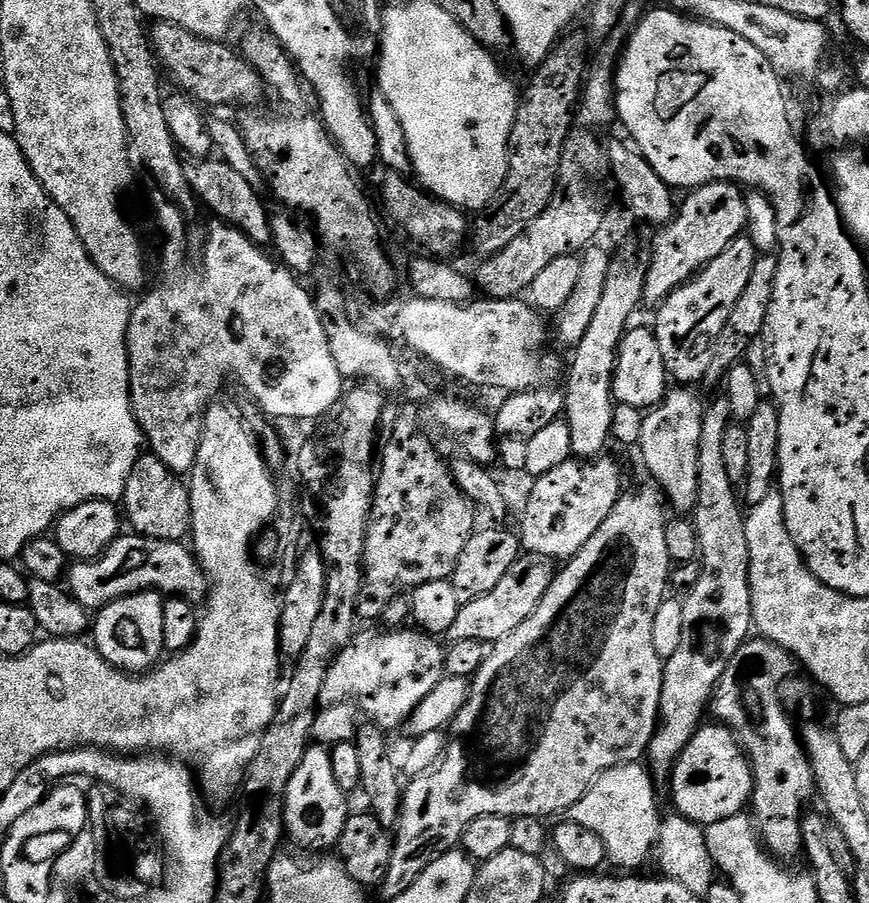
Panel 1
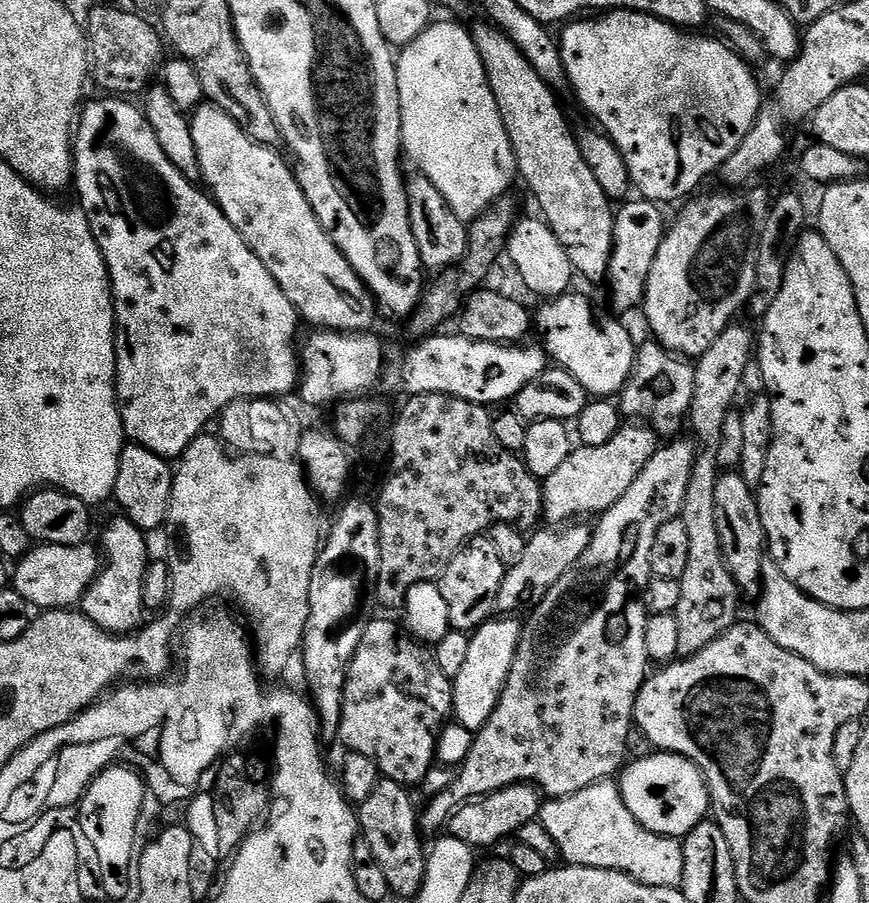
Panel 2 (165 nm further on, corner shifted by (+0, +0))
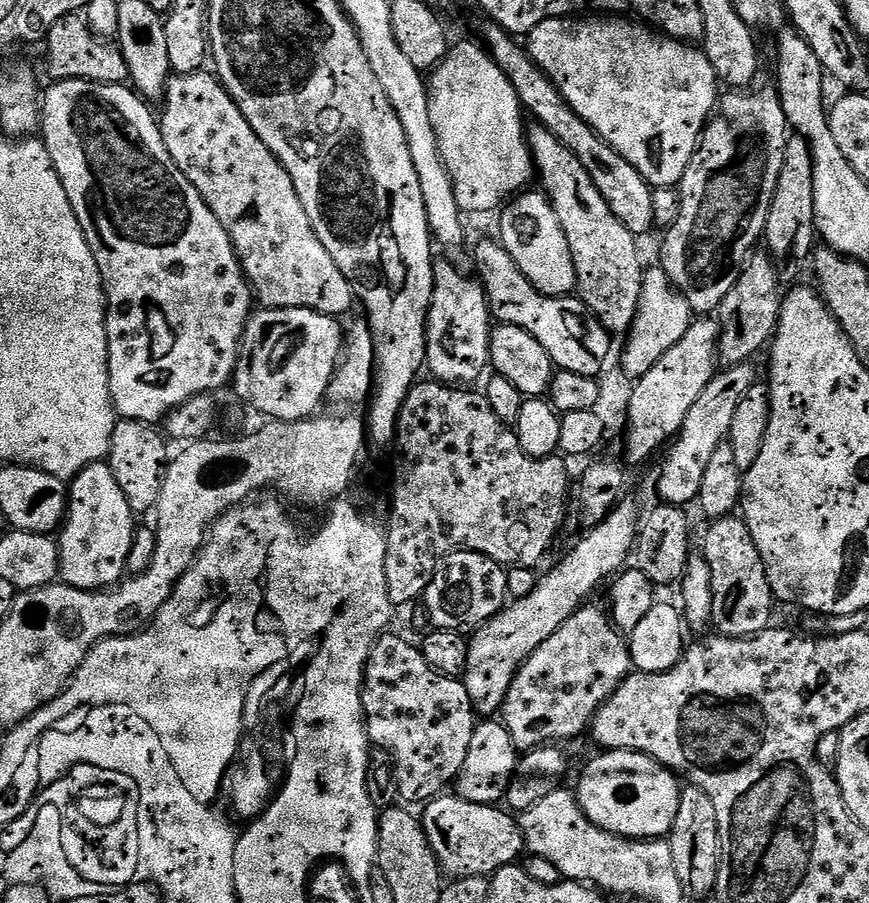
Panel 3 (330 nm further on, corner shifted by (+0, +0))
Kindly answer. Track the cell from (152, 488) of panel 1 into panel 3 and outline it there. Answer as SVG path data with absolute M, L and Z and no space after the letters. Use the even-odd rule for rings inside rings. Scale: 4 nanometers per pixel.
M117 419L106 463L114 470L114 478L118 481L118 486L122 486L122 494L126 494L126 502L130 502L133 513L151 513L155 509L162 494L164 478L168 474L168 447L169 441L162 435L159 427L137 420Z

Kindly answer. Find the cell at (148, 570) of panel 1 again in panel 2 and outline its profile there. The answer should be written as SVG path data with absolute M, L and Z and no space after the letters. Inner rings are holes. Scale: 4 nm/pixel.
M40 542L15 565L10 584L37 610L72 610L83 601L86 590L96 581L101 567L101 549L97 545L95 548L92 542L78 546L54 546Z

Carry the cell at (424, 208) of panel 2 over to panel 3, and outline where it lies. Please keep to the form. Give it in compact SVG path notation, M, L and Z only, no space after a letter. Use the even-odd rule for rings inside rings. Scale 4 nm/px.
M437 259L432 266L432 305L428 311L427 371L432 371L437 381L449 386L472 386L476 379L490 368L490 338L494 327L492 309L488 307L488 294L475 275L467 276L456 264Z

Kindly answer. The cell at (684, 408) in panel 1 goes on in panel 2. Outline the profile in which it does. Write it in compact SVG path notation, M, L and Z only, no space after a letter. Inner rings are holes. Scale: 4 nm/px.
M641 343L636 353L636 364L632 367L632 377L625 384L623 392L619 393L618 407L625 417L632 416L628 418L647 422L661 437L675 437L683 424L685 427L688 412L692 409L695 381L696 369L687 359L669 352L661 344Z

